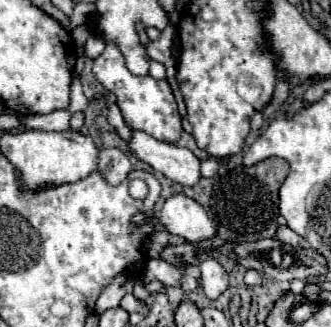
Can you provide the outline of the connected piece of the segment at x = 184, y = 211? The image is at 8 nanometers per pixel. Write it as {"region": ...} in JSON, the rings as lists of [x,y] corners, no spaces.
{"region":[[[175,194],[165,200],[159,222],[167,232],[177,234],[187,242],[201,242],[217,236],[217,226],[209,220],[205,208],[185,194]]]}

